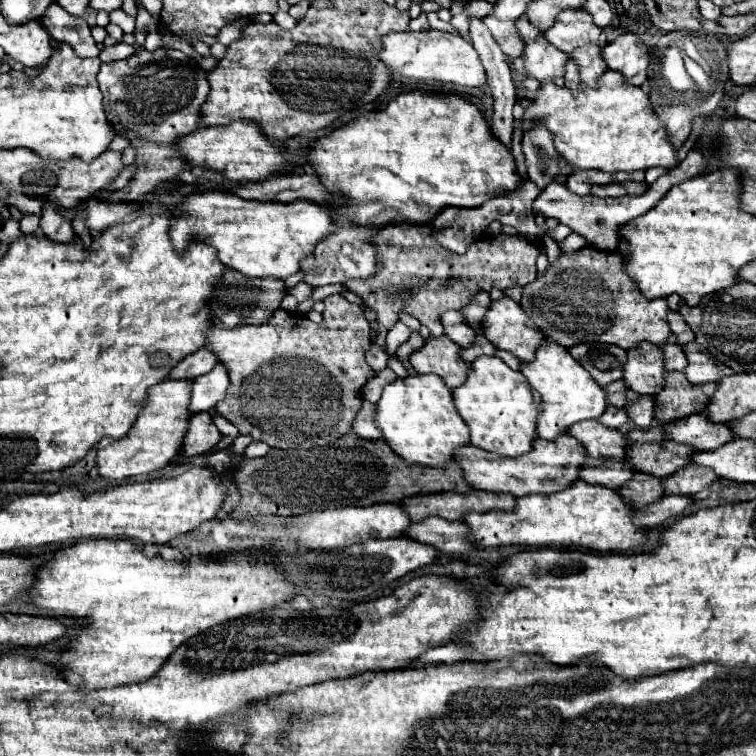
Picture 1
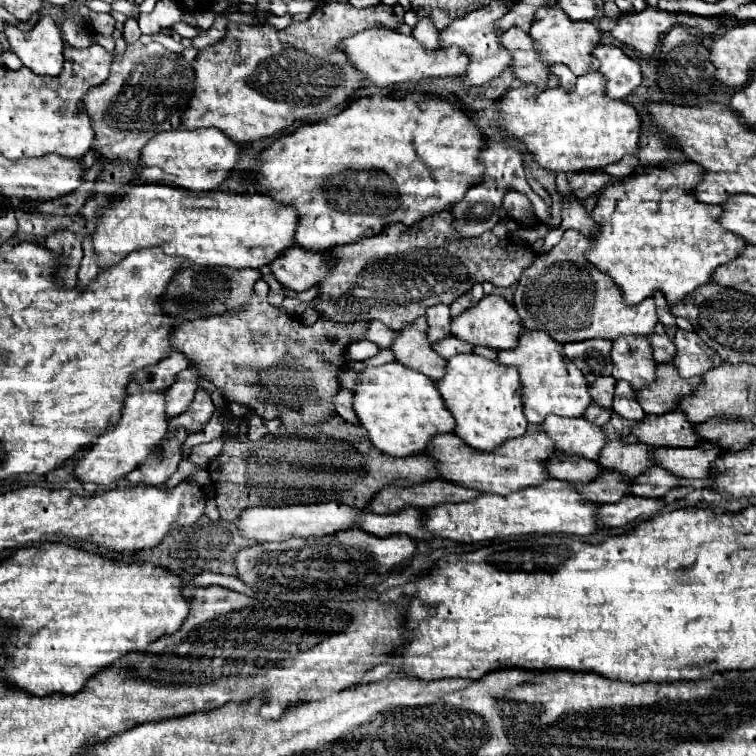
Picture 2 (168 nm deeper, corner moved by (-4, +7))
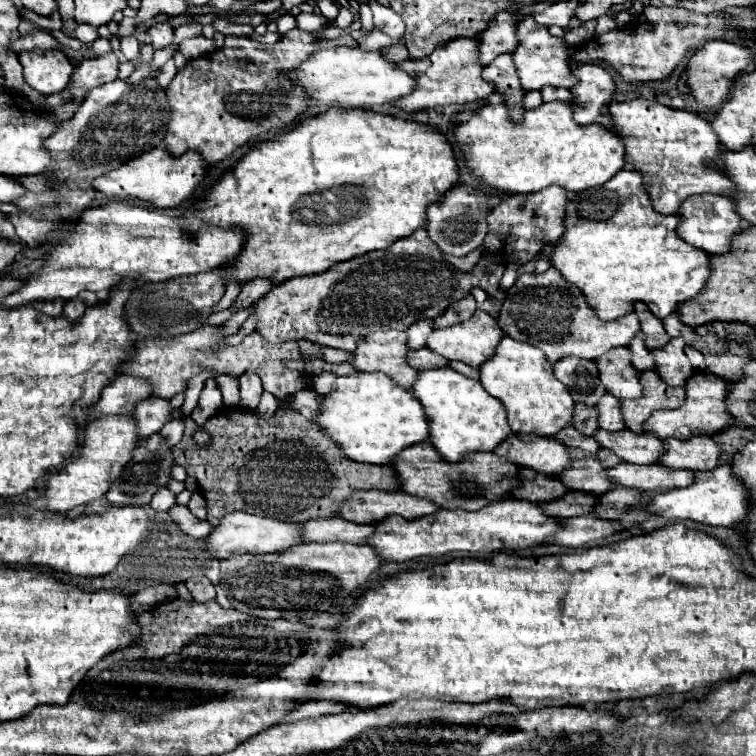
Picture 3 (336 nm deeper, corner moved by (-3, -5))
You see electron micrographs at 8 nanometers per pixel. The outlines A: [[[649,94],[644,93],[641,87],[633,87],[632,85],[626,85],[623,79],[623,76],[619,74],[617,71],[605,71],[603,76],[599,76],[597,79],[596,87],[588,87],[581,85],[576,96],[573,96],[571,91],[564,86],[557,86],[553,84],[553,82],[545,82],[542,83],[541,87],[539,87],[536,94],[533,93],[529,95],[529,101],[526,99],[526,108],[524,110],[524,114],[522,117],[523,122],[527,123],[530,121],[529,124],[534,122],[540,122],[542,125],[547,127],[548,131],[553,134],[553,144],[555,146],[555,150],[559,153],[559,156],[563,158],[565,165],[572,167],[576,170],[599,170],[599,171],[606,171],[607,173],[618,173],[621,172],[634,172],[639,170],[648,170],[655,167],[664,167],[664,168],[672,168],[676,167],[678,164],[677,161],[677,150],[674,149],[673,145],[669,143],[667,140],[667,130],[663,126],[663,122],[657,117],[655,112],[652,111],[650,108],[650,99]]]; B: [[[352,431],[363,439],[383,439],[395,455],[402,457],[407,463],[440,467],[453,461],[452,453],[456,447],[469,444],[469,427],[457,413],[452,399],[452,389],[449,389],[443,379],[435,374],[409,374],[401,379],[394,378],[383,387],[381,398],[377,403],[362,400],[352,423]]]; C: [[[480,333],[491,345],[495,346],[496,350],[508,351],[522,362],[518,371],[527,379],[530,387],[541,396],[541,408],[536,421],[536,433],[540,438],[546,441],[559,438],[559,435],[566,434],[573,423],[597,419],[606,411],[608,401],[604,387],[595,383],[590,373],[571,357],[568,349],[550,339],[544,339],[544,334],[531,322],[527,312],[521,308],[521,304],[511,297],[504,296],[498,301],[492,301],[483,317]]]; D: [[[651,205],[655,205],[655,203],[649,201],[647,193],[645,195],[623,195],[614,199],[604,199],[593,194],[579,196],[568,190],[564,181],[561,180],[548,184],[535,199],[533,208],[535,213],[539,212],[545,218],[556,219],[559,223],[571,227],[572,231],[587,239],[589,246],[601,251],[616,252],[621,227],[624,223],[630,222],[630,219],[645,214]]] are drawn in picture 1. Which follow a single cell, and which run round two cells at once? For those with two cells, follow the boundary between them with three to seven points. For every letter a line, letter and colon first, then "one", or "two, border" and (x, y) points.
A: one
B: two, border (375, 404), (373, 421), (381, 434), (381, 438)
C: two, border (544, 339), (536, 347), (534, 358), (527, 362), (522, 362)
D: one

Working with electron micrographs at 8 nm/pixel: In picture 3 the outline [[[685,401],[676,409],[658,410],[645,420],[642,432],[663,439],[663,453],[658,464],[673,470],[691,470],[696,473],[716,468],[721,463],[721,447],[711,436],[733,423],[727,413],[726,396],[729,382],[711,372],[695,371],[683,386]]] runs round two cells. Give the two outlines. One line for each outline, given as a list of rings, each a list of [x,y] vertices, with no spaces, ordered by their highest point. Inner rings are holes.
[[[695,371],[683,386],[685,401],[676,409],[658,410],[645,420],[642,432],[658,436],[659,439],[676,438],[689,440],[694,436],[708,436],[717,434],[733,423],[734,419],[727,413],[726,396],[729,382],[714,376],[711,372]]]
[[[694,436],[689,440],[677,440],[676,438],[663,439],[663,453],[658,457],[658,464],[665,468],[673,470],[691,470],[696,473],[699,471],[708,471],[716,468],[721,463],[721,447],[712,437]]]

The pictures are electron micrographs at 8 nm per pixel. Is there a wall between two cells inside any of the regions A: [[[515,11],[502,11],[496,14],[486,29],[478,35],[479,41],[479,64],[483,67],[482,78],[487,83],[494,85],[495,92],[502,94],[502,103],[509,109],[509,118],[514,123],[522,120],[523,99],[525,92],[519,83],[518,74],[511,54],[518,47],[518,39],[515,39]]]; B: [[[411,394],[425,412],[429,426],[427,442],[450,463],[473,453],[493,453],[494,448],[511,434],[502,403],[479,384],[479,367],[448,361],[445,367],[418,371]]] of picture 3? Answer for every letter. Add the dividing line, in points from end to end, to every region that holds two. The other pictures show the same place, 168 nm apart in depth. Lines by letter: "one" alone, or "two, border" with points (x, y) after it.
A: two, border (510, 55), (508, 53), (501, 53), (483, 67)
B: two, border (445, 366), (451, 367), (467, 377), (478, 379)

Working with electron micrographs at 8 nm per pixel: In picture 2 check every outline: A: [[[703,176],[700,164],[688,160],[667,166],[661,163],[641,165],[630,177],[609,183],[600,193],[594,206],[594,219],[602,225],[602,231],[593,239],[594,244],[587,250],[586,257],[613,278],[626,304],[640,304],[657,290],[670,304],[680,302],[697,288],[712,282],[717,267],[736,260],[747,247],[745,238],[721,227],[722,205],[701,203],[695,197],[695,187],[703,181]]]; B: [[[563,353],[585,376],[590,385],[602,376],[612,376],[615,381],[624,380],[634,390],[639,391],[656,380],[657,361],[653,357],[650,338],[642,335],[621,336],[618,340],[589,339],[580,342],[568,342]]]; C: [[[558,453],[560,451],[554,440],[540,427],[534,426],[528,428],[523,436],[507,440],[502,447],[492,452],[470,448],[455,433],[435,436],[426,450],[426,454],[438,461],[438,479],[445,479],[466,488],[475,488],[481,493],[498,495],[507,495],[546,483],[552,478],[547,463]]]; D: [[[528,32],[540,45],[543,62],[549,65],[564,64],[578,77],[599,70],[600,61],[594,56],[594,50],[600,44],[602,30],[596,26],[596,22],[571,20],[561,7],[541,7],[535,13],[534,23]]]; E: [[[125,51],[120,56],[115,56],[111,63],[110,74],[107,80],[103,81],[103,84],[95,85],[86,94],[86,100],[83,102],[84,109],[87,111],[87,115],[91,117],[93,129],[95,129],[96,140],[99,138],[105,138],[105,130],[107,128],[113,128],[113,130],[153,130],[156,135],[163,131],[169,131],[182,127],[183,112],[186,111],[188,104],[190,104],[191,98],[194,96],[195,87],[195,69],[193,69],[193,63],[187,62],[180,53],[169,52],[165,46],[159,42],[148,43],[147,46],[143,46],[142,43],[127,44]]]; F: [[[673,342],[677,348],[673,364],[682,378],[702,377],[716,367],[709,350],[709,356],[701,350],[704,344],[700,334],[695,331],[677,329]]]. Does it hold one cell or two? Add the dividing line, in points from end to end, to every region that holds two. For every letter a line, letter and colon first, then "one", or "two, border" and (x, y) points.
A: one
B: two, border (612, 341), (610, 356), (612, 374)
C: one
D: one
E: one
F: one

